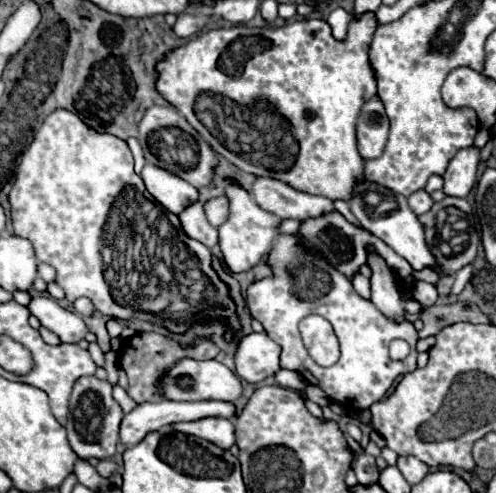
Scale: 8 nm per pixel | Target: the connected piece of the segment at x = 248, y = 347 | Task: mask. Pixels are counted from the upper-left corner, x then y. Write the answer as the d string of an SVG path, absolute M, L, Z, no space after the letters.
M265 333L245 335L235 351L237 375L249 383L259 383L279 371L281 347Z

